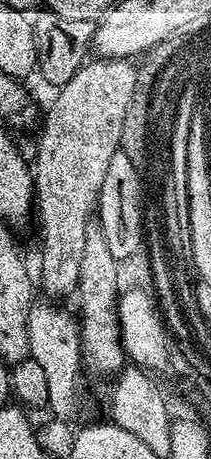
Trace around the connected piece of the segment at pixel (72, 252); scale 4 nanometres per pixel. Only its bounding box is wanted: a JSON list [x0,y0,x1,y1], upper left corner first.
[34,57,135,300]

